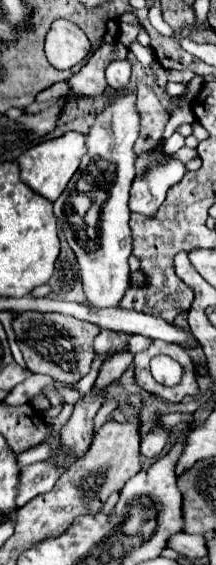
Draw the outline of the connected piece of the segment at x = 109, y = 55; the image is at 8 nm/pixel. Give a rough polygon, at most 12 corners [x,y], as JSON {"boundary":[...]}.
{"boundary":[[103,44],[69,78],[75,96],[103,94],[105,68],[127,48]]}

